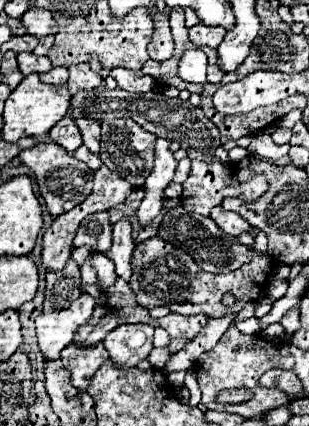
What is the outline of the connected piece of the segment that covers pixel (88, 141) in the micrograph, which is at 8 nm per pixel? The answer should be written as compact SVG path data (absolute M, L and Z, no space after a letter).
M77 119L75 121L77 127L81 129L83 135L83 145L91 151L91 153L99 153L99 121L95 119Z

